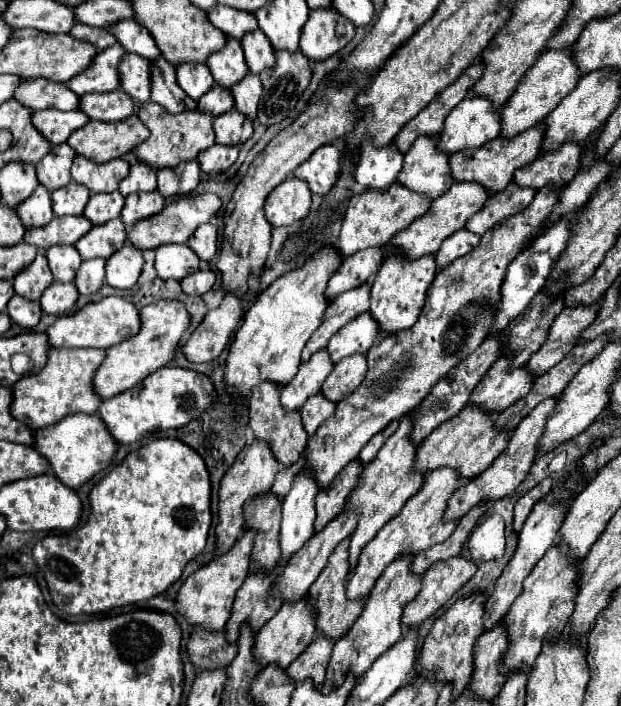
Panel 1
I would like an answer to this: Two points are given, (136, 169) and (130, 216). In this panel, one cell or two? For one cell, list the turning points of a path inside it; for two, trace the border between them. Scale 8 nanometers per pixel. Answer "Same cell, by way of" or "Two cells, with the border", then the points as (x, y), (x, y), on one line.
Two cells, with the border (125, 197), (128, 197), (130, 194), (140, 192), (153, 192), (157, 189)

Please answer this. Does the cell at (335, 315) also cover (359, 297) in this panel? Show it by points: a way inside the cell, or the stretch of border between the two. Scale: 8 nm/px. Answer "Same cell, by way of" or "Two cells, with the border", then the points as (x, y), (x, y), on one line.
Same cell, by way of (346, 303)

